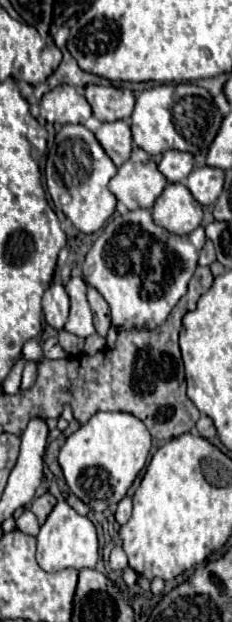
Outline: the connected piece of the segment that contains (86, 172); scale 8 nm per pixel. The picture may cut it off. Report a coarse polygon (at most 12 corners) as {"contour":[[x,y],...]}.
{"contour":[[63,125],[47,155],[51,197],[83,233],[115,211],[117,173],[95,135]]}

